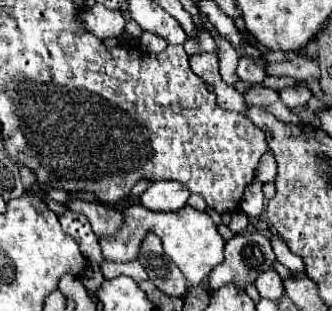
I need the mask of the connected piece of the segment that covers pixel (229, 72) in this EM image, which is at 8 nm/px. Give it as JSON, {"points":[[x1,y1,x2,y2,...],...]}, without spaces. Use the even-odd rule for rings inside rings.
{"points":[[205,20,205,28,213,34,217,46,219,46,217,56,219,56,219,72,221,72,221,78,223,78,231,88,235,88,235,82,239,82,239,76,237,76,237,72,235,72,235,64,237,64,237,60,239,60,239,54,233,50,233,46,231,46,229,42,217,38,215,30,207,24,207,20]]}

